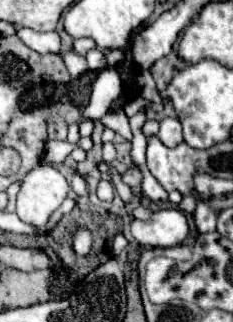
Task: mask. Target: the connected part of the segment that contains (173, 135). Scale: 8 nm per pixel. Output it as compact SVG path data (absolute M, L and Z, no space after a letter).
M165 117L161 121L161 129L157 133L157 137L161 139L163 145L173 147L179 145L183 141L183 133L181 133L181 121L177 117Z

